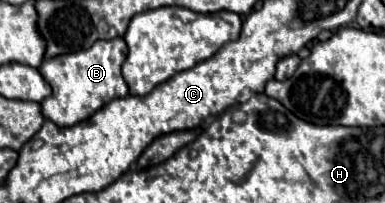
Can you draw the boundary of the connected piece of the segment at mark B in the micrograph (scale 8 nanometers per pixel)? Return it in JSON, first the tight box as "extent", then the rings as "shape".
{"extent":[39,37,129,127],"shape":[[[115,37],[109,41],[97,41],[93,47],[85,51],[45,59],[39,71],[51,85],[53,93],[41,103],[43,115],[61,127],[71,127],[91,117],[91,113],[97,113],[111,99],[125,97],[129,93],[129,87],[121,75],[121,65],[125,57],[127,43],[123,37]]]}

